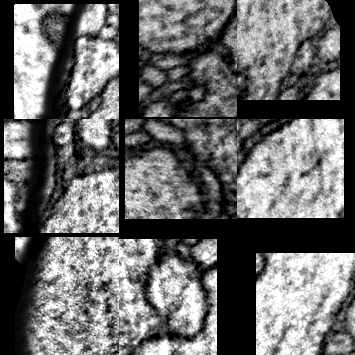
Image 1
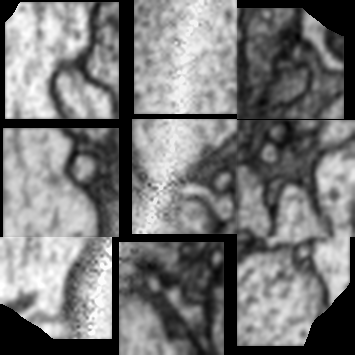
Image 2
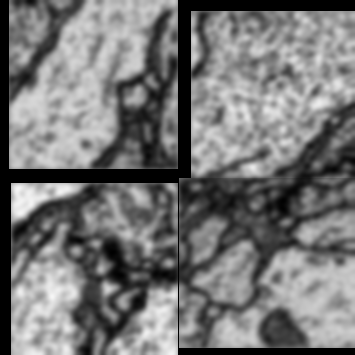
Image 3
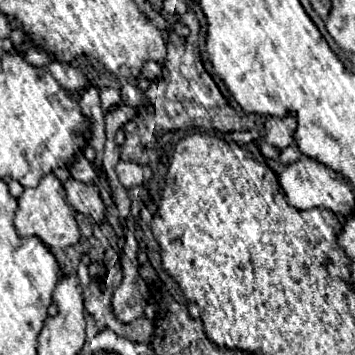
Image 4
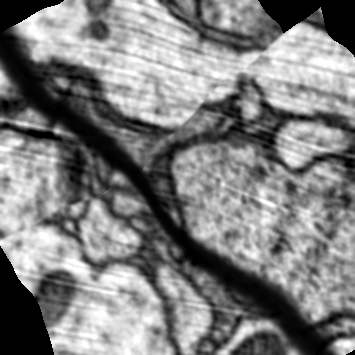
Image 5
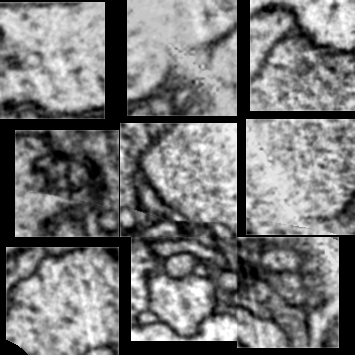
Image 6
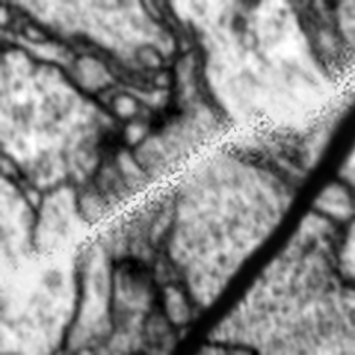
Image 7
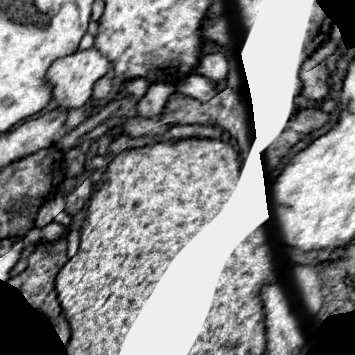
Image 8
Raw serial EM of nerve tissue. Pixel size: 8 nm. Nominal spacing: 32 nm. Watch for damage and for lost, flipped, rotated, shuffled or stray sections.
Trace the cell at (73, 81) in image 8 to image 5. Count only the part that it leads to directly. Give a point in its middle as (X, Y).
(105, 237)

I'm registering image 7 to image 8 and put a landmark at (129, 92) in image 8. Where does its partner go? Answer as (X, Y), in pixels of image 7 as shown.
(108, 185)

